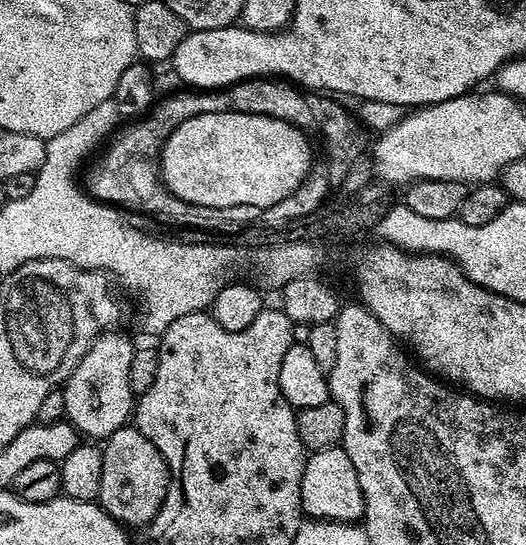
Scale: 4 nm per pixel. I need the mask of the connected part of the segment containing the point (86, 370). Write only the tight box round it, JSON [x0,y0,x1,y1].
[64,330,135,442]

